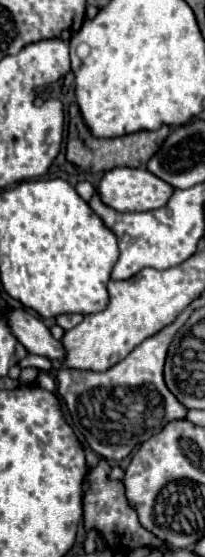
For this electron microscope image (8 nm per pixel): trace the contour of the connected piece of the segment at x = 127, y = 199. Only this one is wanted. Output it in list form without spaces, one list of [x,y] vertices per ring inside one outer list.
[[[113,168],[97,186],[101,200],[119,212],[145,212],[163,208],[173,186],[141,168]]]

